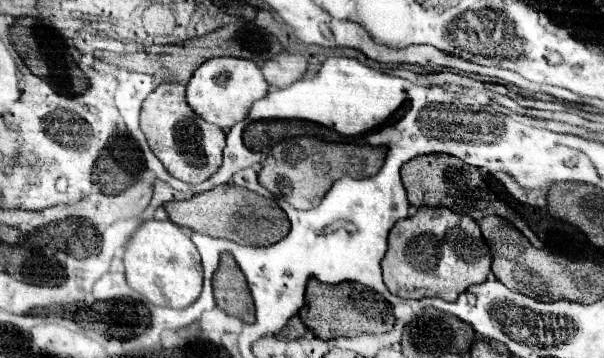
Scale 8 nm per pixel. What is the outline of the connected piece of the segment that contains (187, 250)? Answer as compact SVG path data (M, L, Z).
M170 219L144 221L130 237L124 255L128 285L160 307L184 309L192 305L202 291L202 263L192 239Z

